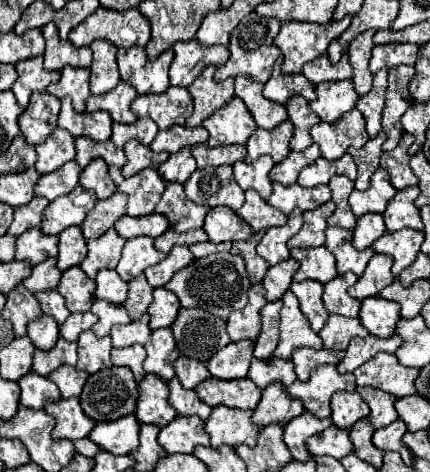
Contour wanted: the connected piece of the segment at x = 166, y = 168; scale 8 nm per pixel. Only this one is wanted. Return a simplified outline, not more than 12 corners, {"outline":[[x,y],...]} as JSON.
{"outline":[[182,148],[158,166],[166,182],[186,182],[196,160]]}

